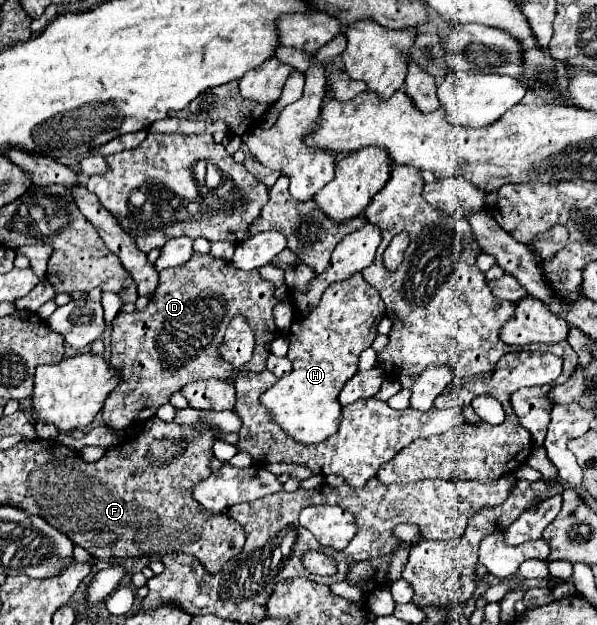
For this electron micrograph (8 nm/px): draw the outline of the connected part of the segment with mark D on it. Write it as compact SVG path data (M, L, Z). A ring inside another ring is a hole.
M192 252L192 258L186 264L180 264L174 268L164 268L160 272L160 286L156 288L156 294L148 302L148 306L142 312L118 314L112 322L110 366L120 372L120 378L118 378L118 386L112 390L112 394L108 394L108 398L104 402L104 408L102 408L104 424L110 428L116 428L116 430L126 430L132 424L140 424L140 422L152 418L156 414L158 406L166 404L170 400L170 394L178 392L180 386L184 386L188 382L204 380L204 378L230 380L232 366L218 354L218 348L224 340L226 326L234 316L244 316L256 336L254 354L246 368L252 372L262 372L266 368L266 360L270 356L270 342L280 334L274 324L274 316L272 316L272 308L278 304L274 290L276 290L276 286L272 286L272 282L264 280L260 276L258 268L236 270L230 262L218 260L212 254Z

